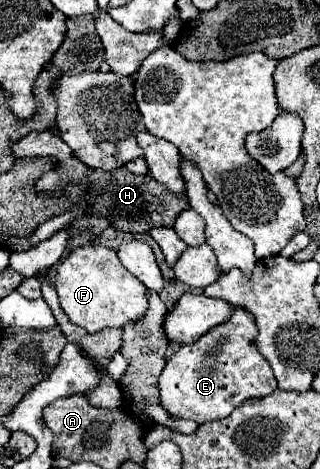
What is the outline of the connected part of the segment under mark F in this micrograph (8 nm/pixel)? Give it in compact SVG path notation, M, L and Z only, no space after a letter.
M102 245L76 247L70 257L58 265L56 291L60 307L68 319L88 333L96 333L106 327L122 329L130 321L138 321L138 317L148 309L148 289L122 267L116 251Z

